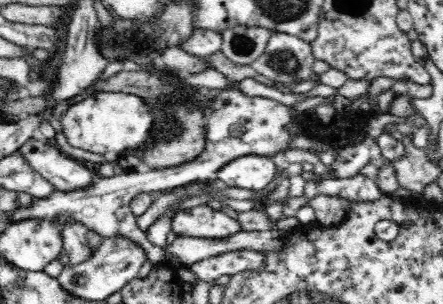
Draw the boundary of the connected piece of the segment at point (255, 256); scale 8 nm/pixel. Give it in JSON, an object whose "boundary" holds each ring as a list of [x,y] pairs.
{"boundary":[[[249,249],[226,252],[196,261],[189,268],[202,282],[212,282],[221,275],[233,276],[243,271],[262,271],[265,268],[265,254]]]}

